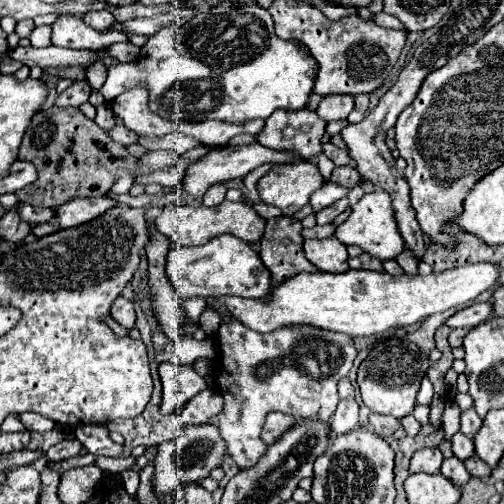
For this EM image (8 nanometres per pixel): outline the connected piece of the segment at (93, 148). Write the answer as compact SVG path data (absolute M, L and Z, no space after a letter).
M44 108L36 112L20 146L20 160L28 160L38 168L38 180L16 192L18 200L30 206L56 208L72 198L104 196L116 182L120 172L136 174L138 158L114 142L100 126L88 120L80 108Z

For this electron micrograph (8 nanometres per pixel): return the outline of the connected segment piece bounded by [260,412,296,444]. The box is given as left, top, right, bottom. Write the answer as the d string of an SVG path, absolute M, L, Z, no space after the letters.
M272 412L266 416L266 422L262 426L262 440L266 444L272 444L274 440L280 438L282 432L286 432L292 424L294 424L294 416L288 416L288 414L280 414L280 412Z

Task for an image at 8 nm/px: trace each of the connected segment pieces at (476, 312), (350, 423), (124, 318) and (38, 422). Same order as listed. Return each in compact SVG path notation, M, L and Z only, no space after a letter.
M484 302L484 304L472 304L460 312L456 312L452 318L446 320L446 324L450 328L474 328L482 322L486 322L492 316L492 304Z
M340 400L336 414L330 420L330 440L336 438L338 434L350 432L358 426L358 402L352 400Z
M118 296L110 308L110 314L116 322L120 322L124 328L132 328L136 314L134 314L134 306L130 300L126 300L124 296Z
M24 412L18 418L28 432L42 432L44 434L44 432L50 432L56 426L56 424L52 424L52 420L44 418L40 414L34 414L34 412Z

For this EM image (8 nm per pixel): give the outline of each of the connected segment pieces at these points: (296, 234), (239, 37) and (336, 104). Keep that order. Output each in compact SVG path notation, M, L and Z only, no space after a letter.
M268 220L266 232L260 240L260 258L270 270L274 282L280 284L298 272L318 272L318 268L306 260L302 244L302 224L298 220Z
M250 4L252 6L252 12L248 12L248 16L242 14L242 10L238 14L232 14L230 18L222 16L218 26L214 28L206 28L202 30L202 26L196 26L194 30L186 30L180 28L180 38L170 38L170 26L162 28L158 34L150 36L148 42L142 46L142 54L136 62L126 62L126 64L118 64L118 66L112 66L110 72L108 72L108 78L106 78L106 84L100 88L100 94L104 96L106 102L112 102L118 94L126 92L128 88L132 88L134 84L146 84L150 88L150 110L166 120L174 120L174 122L180 122L180 120L190 120L190 122L200 122L200 120L224 120L224 122L232 122L232 124L244 124L248 120L254 120L254 118L262 118L266 120L274 110L282 108L282 110L302 110L308 106L308 96L314 88L314 80L316 80L316 72L318 72L318 64L316 60L312 58L312 54L308 52L308 48L304 44L296 44L296 42L290 42L290 40L280 40L274 32L274 24L272 24L272 16L268 10L264 10L262 6L258 4Z
M324 96L320 106L318 106L318 114L322 116L322 120L332 122L332 120L344 120L348 118L348 114L354 110L354 98L352 96Z

